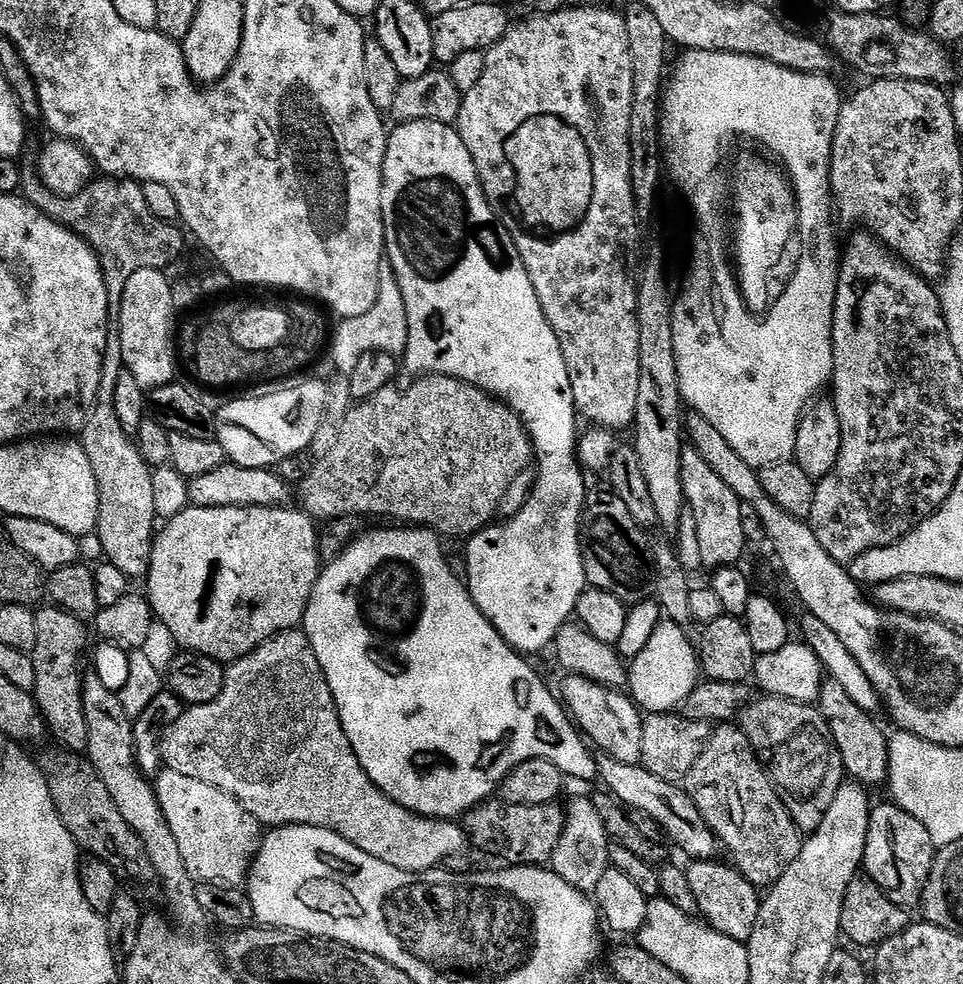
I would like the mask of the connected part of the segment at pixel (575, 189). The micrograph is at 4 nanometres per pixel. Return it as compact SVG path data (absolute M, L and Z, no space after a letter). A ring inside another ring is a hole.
M532 120L532 124L524 124L524 128L516 132L510 151L512 164L516 164L516 172L520 172L520 201L517 204L524 204L524 216L528 216L532 224L556 224L584 212L594 182L594 170L590 150L586 150L586 142L578 130L565 127L556 120Z

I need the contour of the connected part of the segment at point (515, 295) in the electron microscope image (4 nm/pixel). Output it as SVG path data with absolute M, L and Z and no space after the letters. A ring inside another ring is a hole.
M406 120L395 125L388 133L388 149L384 159L384 185L382 186L382 218L384 219L384 246L386 256L393 263L397 284L401 288L402 298L405 299L406 322L408 323L408 341L402 350L402 368L408 371L412 378L421 374L433 376L453 376L455 380L463 380L466 384L473 384L482 392L504 401L524 423L524 430L528 433L532 447L537 453L544 455L544 468L539 473L543 480L586 480L577 461L576 420L578 413L574 402L574 390L570 390L570 374L566 370L566 362L562 358L562 350L550 322L546 322L546 314L538 302L533 283L523 265L516 243L512 235L496 218L496 211L484 193L484 185L480 182L480 175L476 169L474 158L470 150L466 150L466 142L462 142L460 133L451 124L430 122L429 120Z

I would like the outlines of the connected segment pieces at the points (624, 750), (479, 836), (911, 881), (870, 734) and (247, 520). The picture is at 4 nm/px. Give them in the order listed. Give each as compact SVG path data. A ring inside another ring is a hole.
M572 674L567 678L569 679L568 685L564 688L562 700L573 721L578 725L579 731L597 749L600 747L601 753L613 756L618 762L639 764L642 758L644 716L631 695L596 684L584 676Z
M489 798L467 812L462 827L471 847L473 844L492 856L501 856L504 859L501 861L512 866L544 866L551 861L558 838L562 838L566 812L560 807L559 803L526 806L507 804L503 798Z
M894 802L880 804L868 814L868 833L866 834L866 854L863 867L877 868L884 872L888 868L888 897L890 902L899 908L912 910L916 903L921 903L926 889L929 887L928 875L936 860L937 846L930 838L930 830L918 822L906 810L902 810Z
M830 678L825 679L820 686L818 707L834 738L834 746L838 746L838 754L844 763L845 773L861 786L883 785L888 779L889 737L884 736L883 730L876 725L877 717L871 712L862 710L862 706L857 706L855 702L850 702L846 690L842 690L842 686L838 686L838 682Z
M191 506L183 512L171 517L168 524L159 529L152 545L152 564L174 564L174 577L168 576L160 584L147 589L148 603L152 605L152 614L157 621L164 623L164 628L177 640L181 649L199 652L201 656L208 656L212 660L223 659L224 644L248 644L255 646L265 644L267 640L279 632L291 632L299 629L304 622L304 611L311 596L311 588L320 576L322 559L316 549L316 528L313 517L307 511L295 512L292 506L283 508L193 508Z

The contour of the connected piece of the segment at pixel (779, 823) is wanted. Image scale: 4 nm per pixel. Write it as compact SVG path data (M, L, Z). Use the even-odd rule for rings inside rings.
M732 722L717 728L720 729L709 735L704 752L698 762L694 762L688 777L682 781L682 787L694 802L698 814L706 822L712 835L732 855L731 863L736 871L741 872L757 888L771 886L792 865L794 858L798 858L802 847L802 833L780 801L775 786L769 780L760 757L752 749L752 743L746 738L744 731Z

